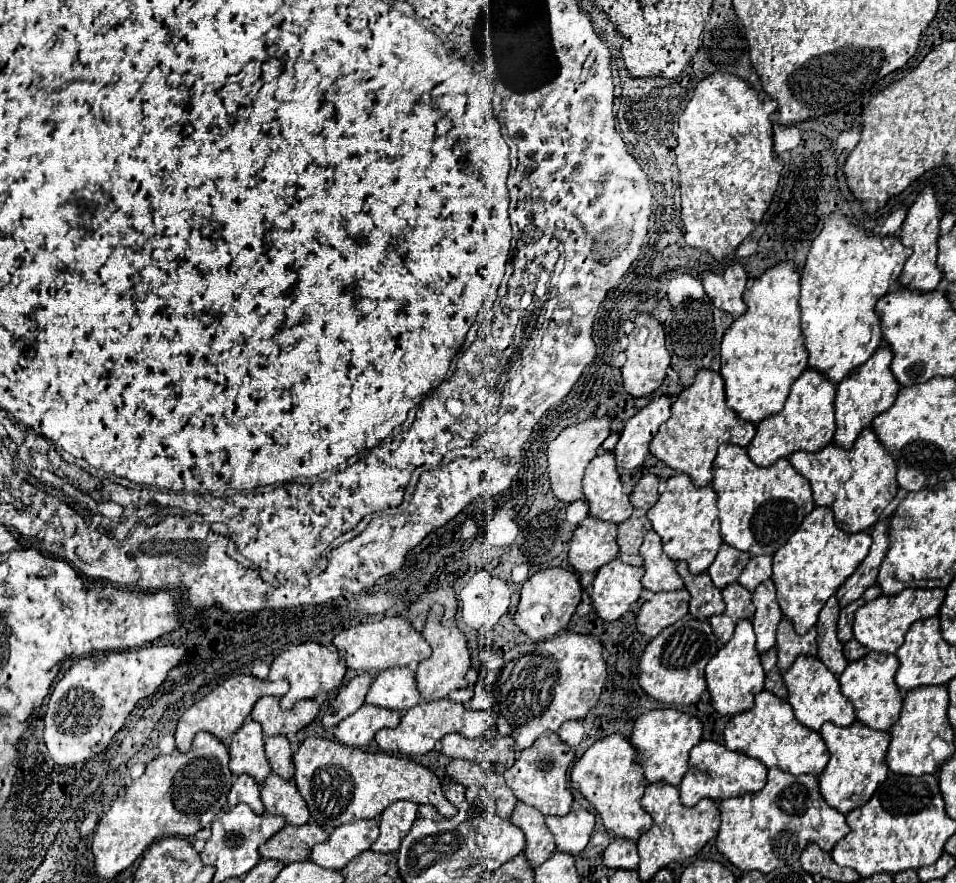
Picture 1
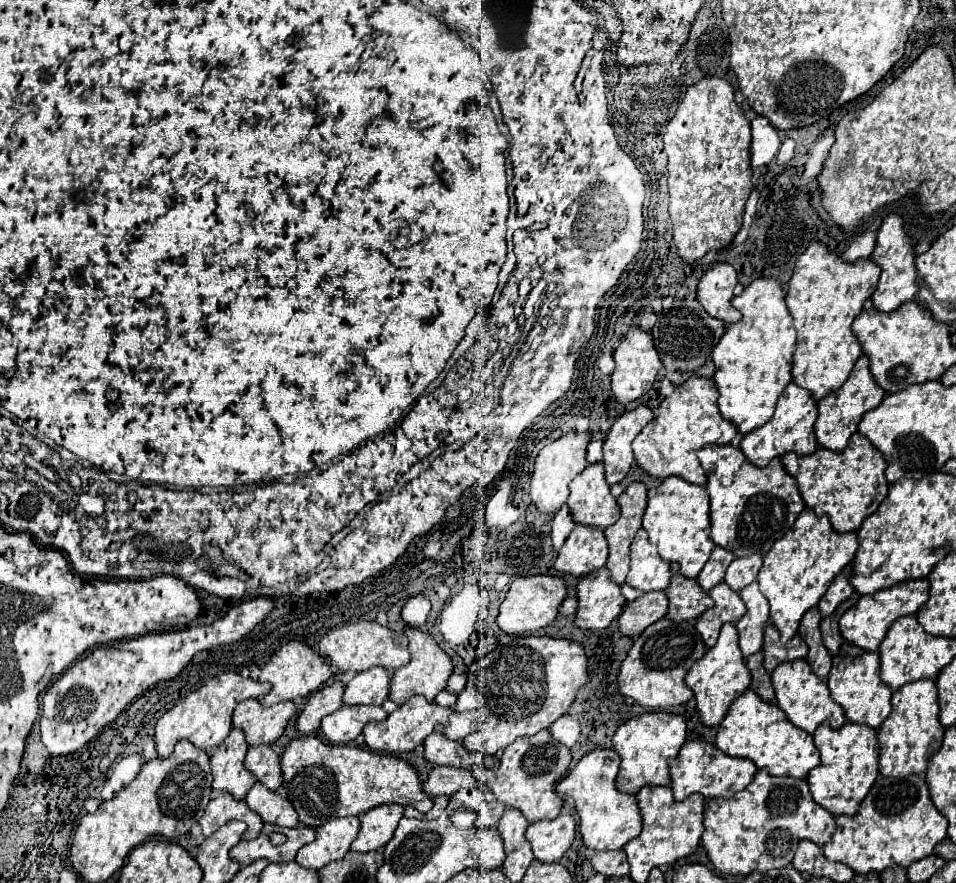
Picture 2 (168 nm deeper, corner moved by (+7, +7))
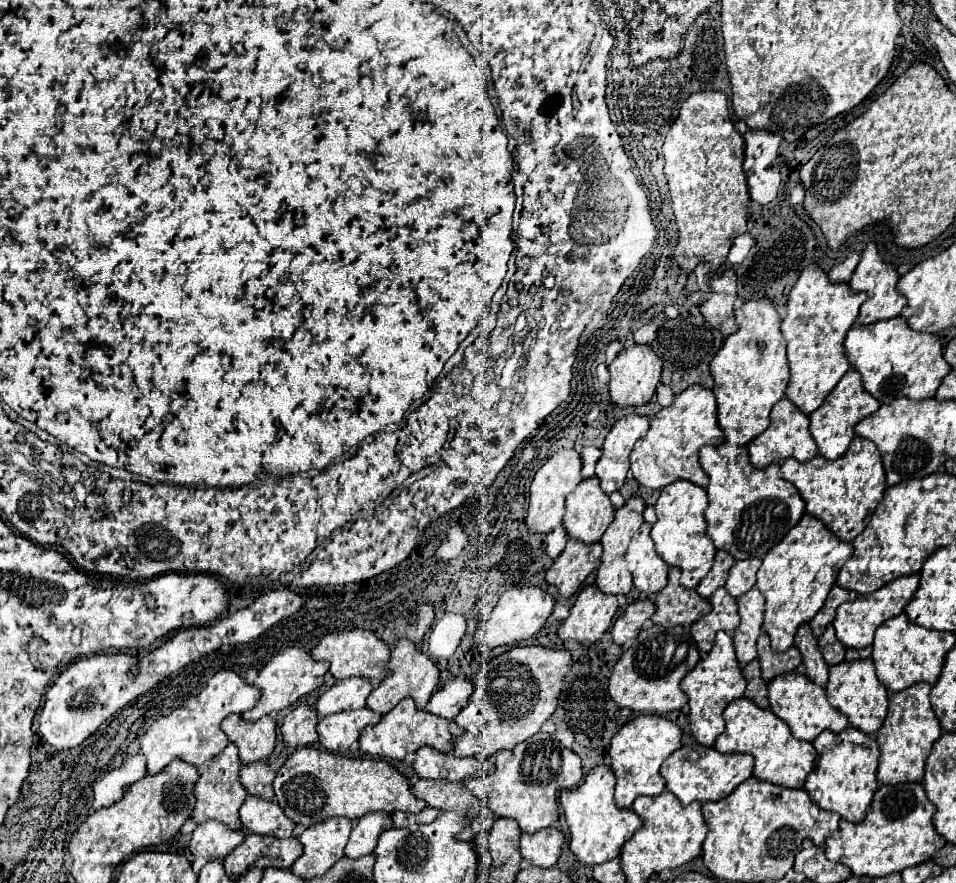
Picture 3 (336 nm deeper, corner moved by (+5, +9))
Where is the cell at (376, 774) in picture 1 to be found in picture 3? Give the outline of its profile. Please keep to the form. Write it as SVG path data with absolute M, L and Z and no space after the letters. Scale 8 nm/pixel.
M319 747L295 749L277 771L273 789L285 815L305 827L321 823L329 817L347 817L357 821L371 811L385 811L391 815L395 811L419 813L425 809L425 803L409 791L409 781L387 761L329 755L329 751Z

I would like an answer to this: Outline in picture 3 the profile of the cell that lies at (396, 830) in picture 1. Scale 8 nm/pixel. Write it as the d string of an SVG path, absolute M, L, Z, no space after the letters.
M381 811L361 817L351 831L351 839L345 847L345 855L349 859L359 859L363 855L371 855L373 847L377 845L381 831L391 829L391 827L393 827L391 817L381 813Z

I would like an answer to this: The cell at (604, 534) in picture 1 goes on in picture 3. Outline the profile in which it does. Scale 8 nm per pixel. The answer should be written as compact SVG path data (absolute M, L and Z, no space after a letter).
M569 539L565 551L557 557L557 561L547 571L545 581L557 587L557 591L565 599L569 599L579 591L579 587L585 583L591 571L599 567L601 553L603 553L601 543L585 545Z

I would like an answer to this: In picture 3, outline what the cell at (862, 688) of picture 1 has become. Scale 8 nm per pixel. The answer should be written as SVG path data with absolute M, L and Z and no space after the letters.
M859 659L859 661L843 661L829 669L829 683L827 683L827 699L829 703L847 715L849 725L855 729L871 735L875 733L887 715L887 689L879 683L875 675L875 665L871 659Z

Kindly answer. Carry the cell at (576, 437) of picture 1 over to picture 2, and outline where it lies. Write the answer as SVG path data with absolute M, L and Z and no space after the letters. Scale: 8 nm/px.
M571 431L539 451L535 459L535 473L531 479L531 499L543 513L555 513L567 501L569 483L587 467L585 451L589 441L591 441L591 431L583 431L583 433Z

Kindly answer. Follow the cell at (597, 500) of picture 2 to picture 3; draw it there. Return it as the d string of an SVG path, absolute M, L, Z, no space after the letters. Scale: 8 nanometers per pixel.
M593 477L581 481L577 489L569 493L565 501L563 527L567 537L593 545L601 541L605 529L613 521L613 515L615 509L609 497L601 491L599 481Z

